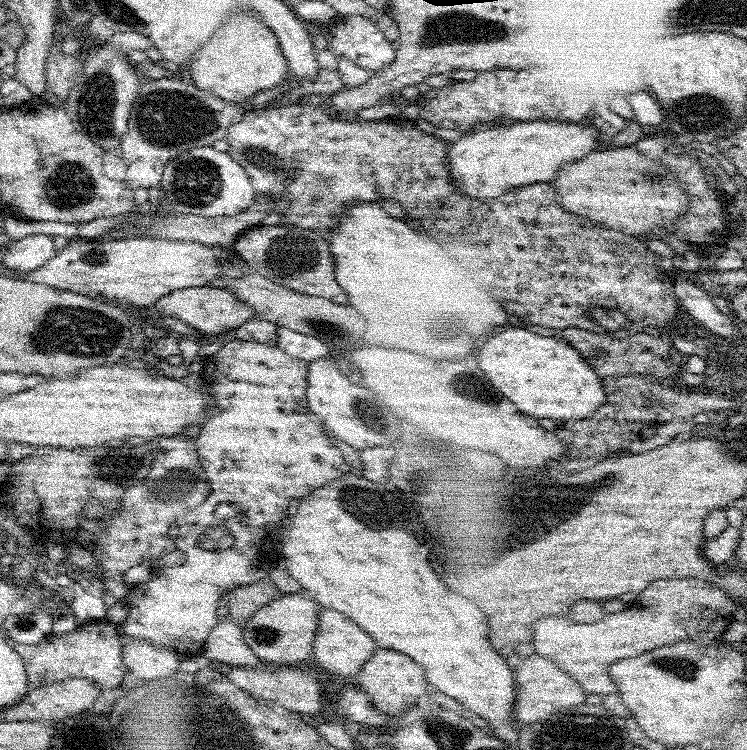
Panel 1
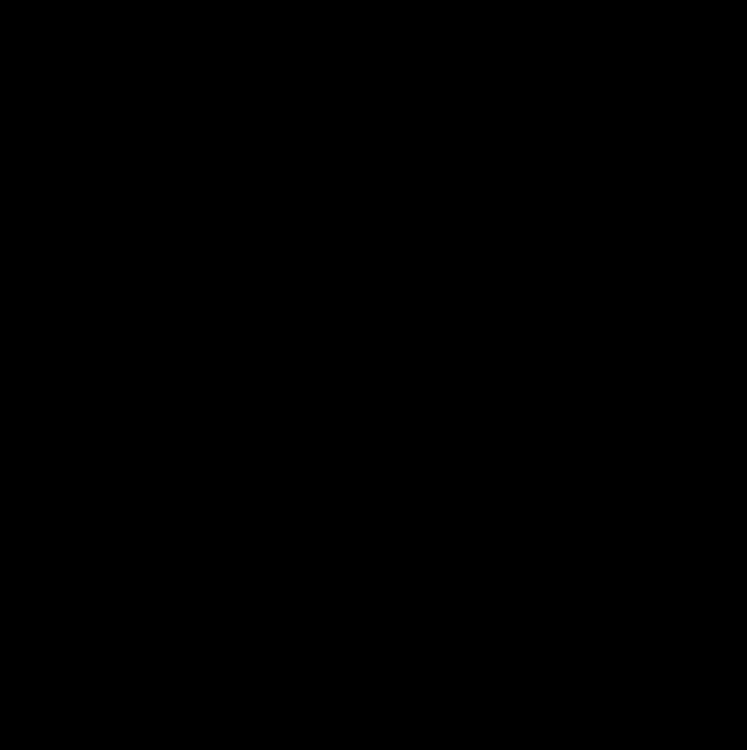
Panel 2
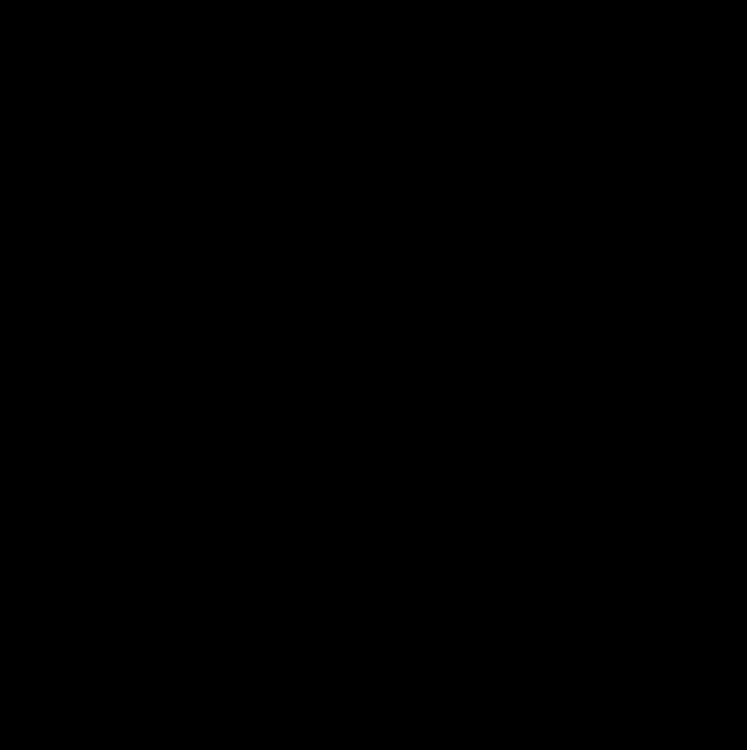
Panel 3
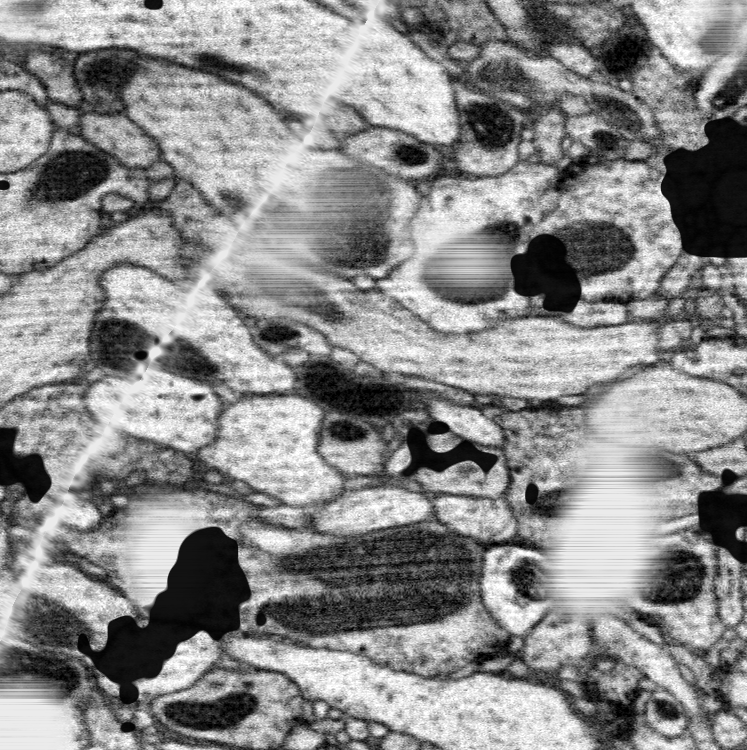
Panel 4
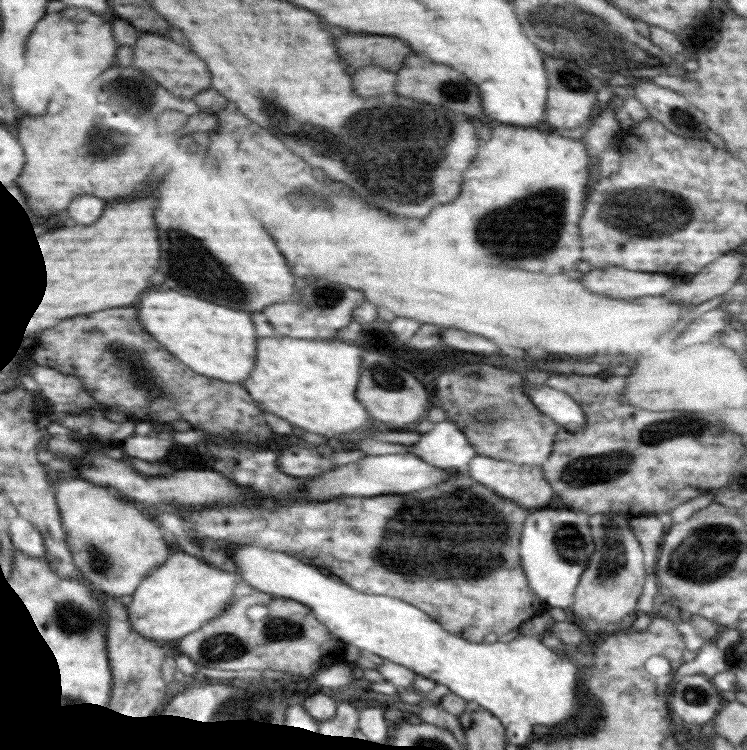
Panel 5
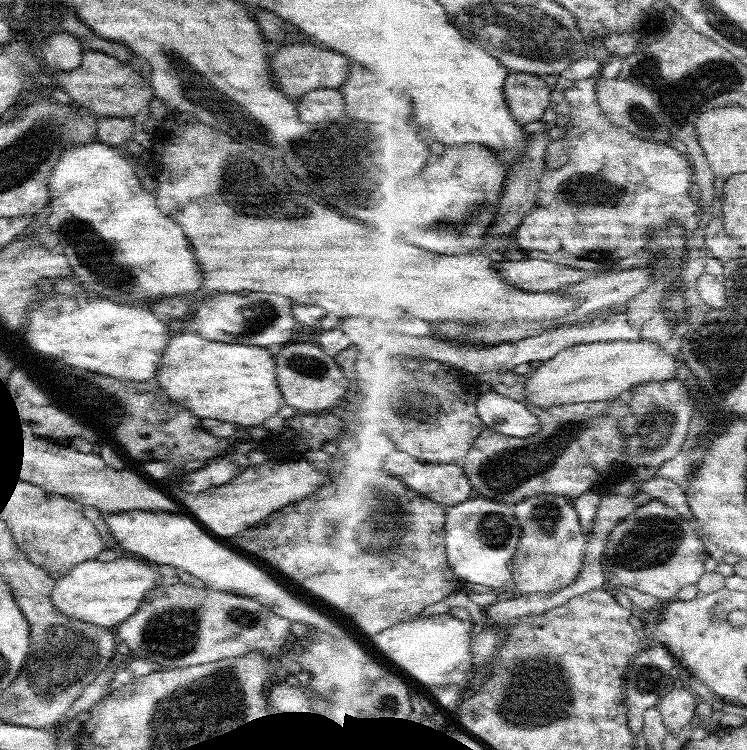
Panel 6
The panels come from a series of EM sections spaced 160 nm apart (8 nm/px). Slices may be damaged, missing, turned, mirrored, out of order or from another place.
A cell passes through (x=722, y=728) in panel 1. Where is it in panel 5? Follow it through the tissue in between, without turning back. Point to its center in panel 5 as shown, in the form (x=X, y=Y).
(x=74, y=47)

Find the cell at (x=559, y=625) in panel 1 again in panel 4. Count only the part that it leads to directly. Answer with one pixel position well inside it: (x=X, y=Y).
(x=25, y=221)

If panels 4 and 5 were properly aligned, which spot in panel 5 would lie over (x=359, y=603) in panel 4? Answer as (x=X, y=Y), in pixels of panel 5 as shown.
(x=416, y=558)

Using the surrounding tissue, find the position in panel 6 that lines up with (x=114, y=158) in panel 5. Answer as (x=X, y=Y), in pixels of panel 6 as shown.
(x=30, y=177)

